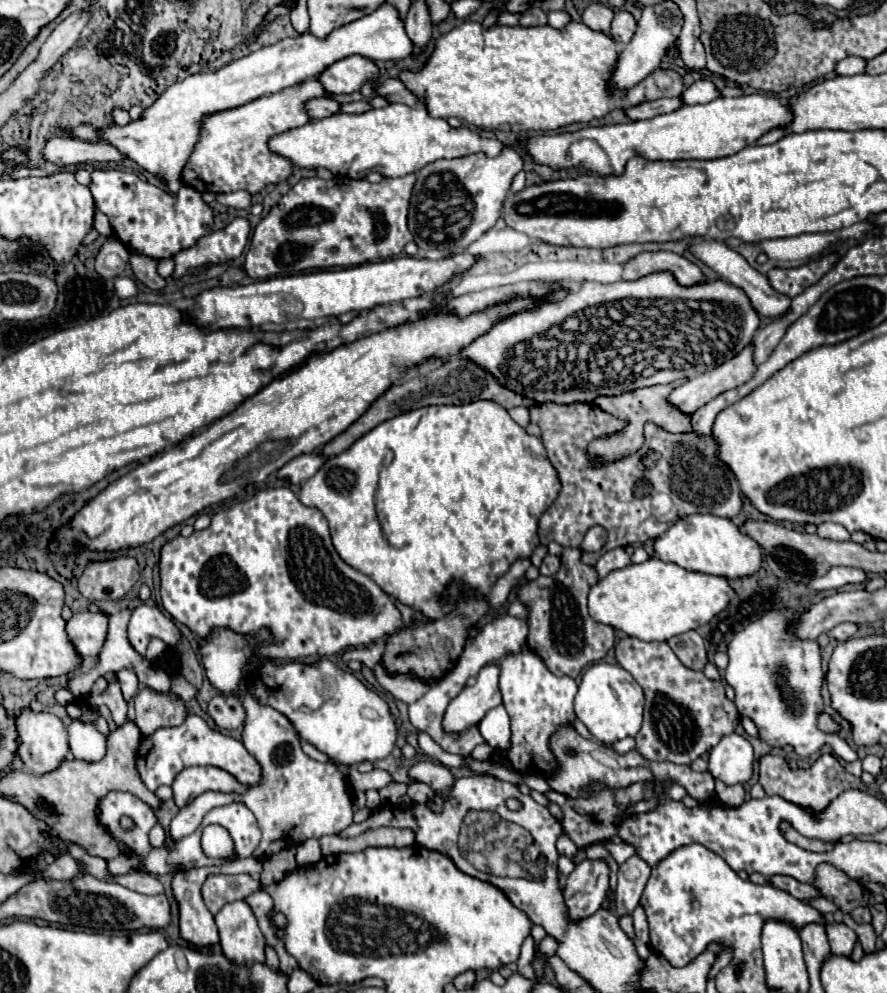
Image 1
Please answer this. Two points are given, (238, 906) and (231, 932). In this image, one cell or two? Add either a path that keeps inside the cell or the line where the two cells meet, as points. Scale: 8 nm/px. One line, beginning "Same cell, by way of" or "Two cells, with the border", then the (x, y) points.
Same cell, by way of (231, 920)

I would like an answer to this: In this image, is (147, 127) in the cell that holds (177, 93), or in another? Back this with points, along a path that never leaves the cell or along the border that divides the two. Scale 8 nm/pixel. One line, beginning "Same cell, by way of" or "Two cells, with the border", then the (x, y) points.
Same cell, by way of (159, 110)

